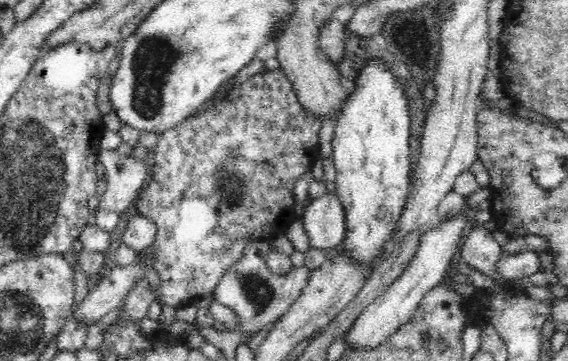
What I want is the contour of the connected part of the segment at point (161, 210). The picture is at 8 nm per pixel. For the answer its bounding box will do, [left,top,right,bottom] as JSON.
[104,68,321,332]

